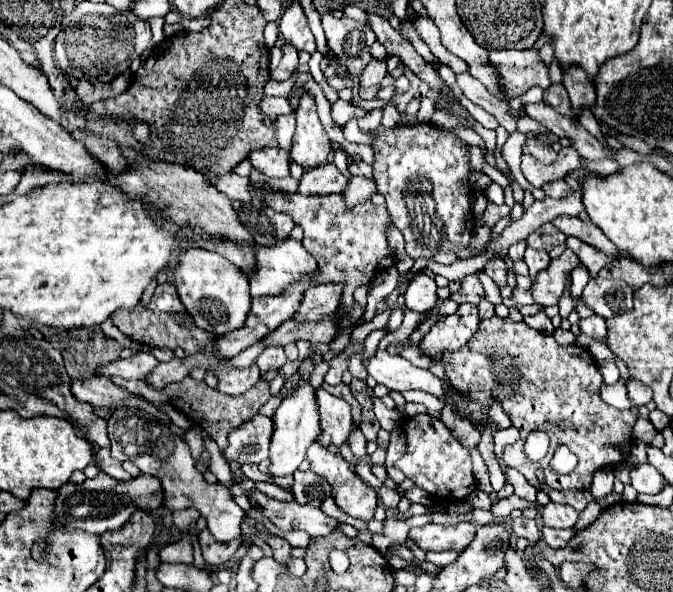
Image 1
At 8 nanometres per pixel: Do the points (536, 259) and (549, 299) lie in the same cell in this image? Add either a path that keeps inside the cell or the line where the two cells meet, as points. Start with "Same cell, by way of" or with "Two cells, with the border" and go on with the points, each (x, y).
Two cells, with the border (533, 279), (538, 277), (538, 273), (541, 270), (547, 269), (548, 263), (552, 260)

